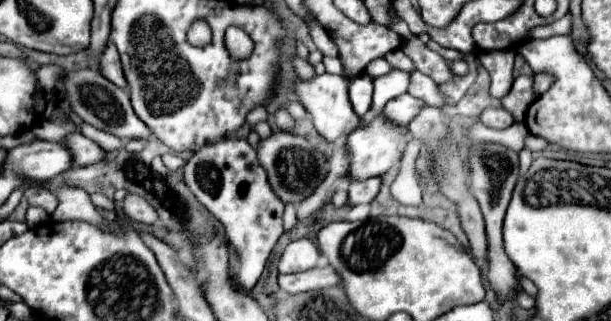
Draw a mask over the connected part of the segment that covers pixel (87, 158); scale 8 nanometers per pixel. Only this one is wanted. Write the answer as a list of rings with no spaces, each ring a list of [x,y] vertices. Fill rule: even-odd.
[[[73,131],[63,139],[63,145],[67,147],[67,151],[71,153],[73,159],[73,167],[83,167],[83,165],[91,165],[101,161],[103,157],[103,149],[93,143],[91,139],[87,139],[81,131]]]

